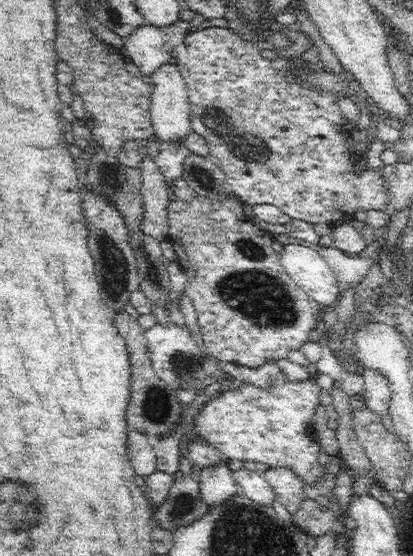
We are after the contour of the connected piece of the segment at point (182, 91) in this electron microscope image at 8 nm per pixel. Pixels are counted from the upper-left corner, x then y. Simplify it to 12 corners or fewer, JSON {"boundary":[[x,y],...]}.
{"boundary":[[178,66],[155,71],[150,112],[160,140],[192,132],[190,88]]}

